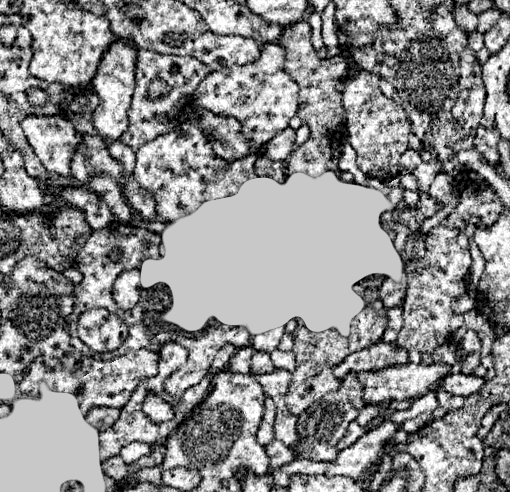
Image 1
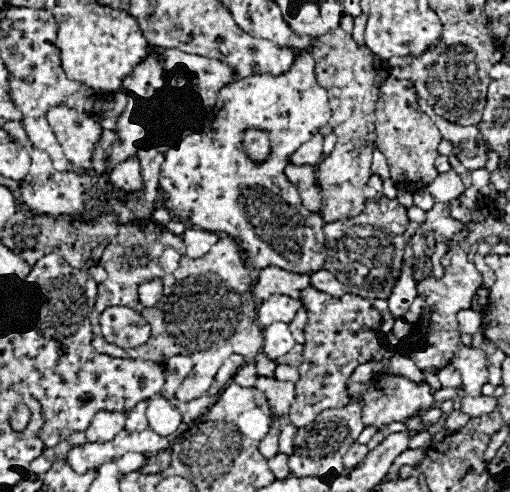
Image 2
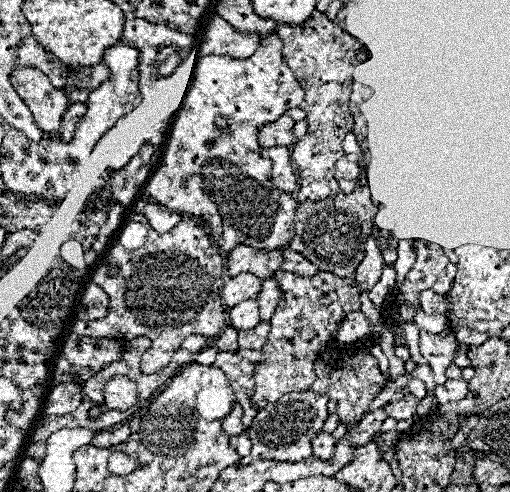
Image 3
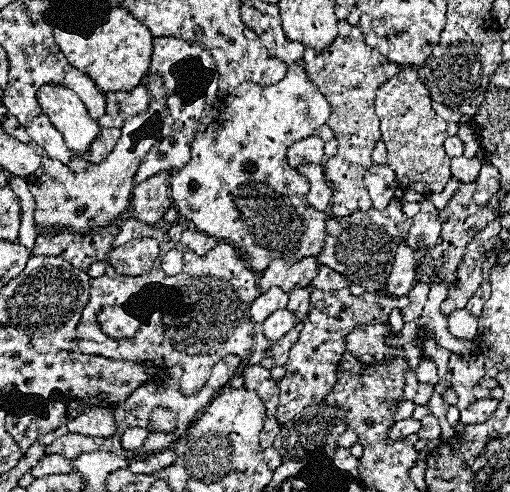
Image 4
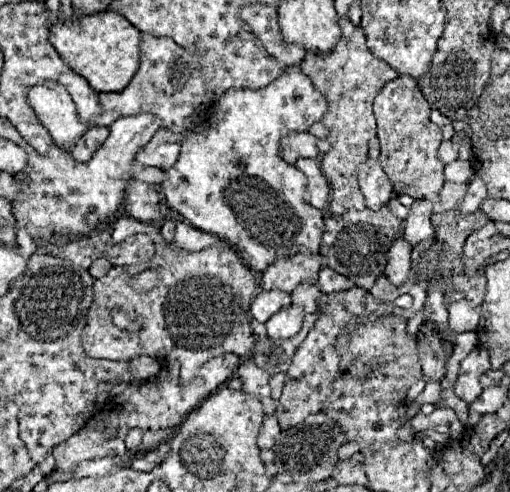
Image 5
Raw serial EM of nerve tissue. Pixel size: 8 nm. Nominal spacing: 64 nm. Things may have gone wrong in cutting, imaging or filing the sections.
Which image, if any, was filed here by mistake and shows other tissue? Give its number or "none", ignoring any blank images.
none

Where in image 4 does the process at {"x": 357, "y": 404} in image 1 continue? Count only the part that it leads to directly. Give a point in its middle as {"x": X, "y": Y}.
{"x": 310, "y": 440}

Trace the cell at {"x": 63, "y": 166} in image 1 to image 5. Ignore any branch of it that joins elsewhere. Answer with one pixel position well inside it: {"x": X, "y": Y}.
{"x": 51, "y": 101}

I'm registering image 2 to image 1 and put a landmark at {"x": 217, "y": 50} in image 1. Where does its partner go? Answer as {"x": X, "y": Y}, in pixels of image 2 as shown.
{"x": 249, "y": 54}

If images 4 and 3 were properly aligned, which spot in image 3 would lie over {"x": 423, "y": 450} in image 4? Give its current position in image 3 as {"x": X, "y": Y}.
{"x": 400, "y": 432}

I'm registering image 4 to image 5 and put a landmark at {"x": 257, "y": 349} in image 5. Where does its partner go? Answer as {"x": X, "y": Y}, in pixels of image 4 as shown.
{"x": 255, "y": 347}

